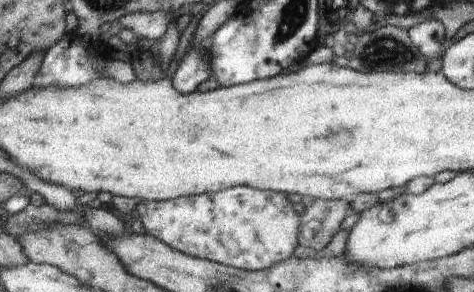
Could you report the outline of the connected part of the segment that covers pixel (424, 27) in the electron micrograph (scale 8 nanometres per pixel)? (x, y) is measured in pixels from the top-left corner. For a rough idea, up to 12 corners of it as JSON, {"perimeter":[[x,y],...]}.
{"perimeter":[[436,19],[407,29],[426,63],[440,57],[446,26]]}

